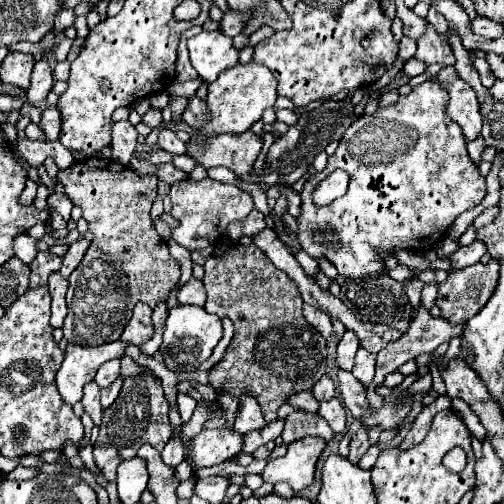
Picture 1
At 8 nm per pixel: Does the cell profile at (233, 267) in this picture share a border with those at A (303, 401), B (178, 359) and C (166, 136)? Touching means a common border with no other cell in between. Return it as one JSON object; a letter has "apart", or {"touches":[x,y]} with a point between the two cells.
{"A":{"touches":[296,393]},"B":{"touches":[211,313]},"C":"apart"}

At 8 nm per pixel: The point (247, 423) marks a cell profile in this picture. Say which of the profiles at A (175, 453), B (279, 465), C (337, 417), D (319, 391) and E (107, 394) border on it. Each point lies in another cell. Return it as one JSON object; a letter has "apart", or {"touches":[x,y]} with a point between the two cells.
{"A":"apart","B":"apart","C":"apart","D":"apart","E":"apart"}

